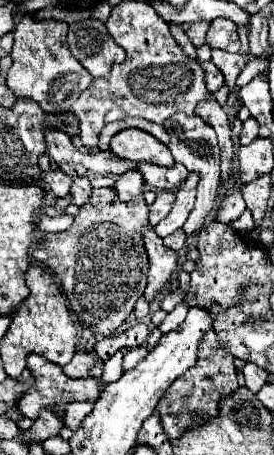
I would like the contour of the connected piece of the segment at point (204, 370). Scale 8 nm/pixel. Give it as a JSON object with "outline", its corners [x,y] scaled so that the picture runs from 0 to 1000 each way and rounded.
{"outline":[[[759,727],[730,754],[730,780],[723,793],[701,811],[686,811],[628,851],[606,859],[599,877],[577,886],[577,903],[591,912],[591,934],[613,956],[613,965],[657,960],[686,938],[715,934],[730,921],[752,925],[796,908],[796,886],[847,859],[861,859],[869,837],[854,833],[861,807],[854,807],[854,785],[803,763],[788,732]]]}

